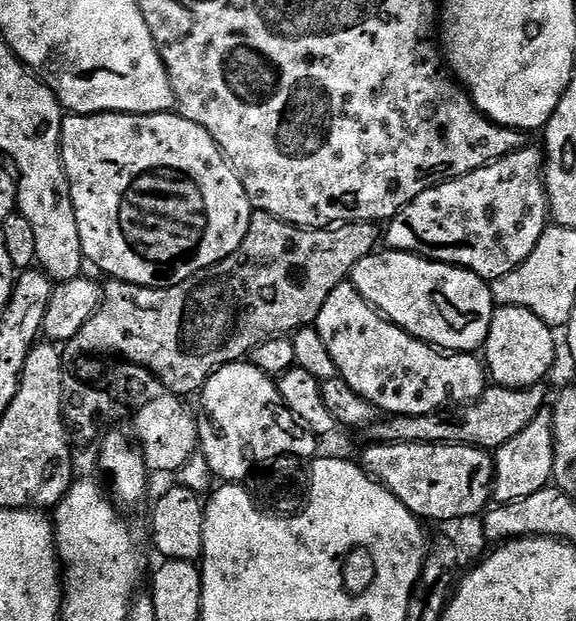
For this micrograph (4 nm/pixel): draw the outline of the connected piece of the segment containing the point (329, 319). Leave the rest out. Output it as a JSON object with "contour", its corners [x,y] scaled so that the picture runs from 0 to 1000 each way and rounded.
{"contour":[[[606,451],[576,464],[576,477],[569,477],[569,483],[563,483],[563,496],[556,496],[549,530],[556,535],[556,548],[563,548],[563,560],[569,560],[569,573],[576,573],[583,586],[587,607],[601,614],[611,631],[625,631],[625,638],[632,638],[632,644],[644,647],[665,668],[707,673],[759,667],[783,651],[821,651],[847,626],[845,597],[832,578],[830,583],[823,578],[828,575],[821,568],[769,567],[717,544],[642,493]]]}

